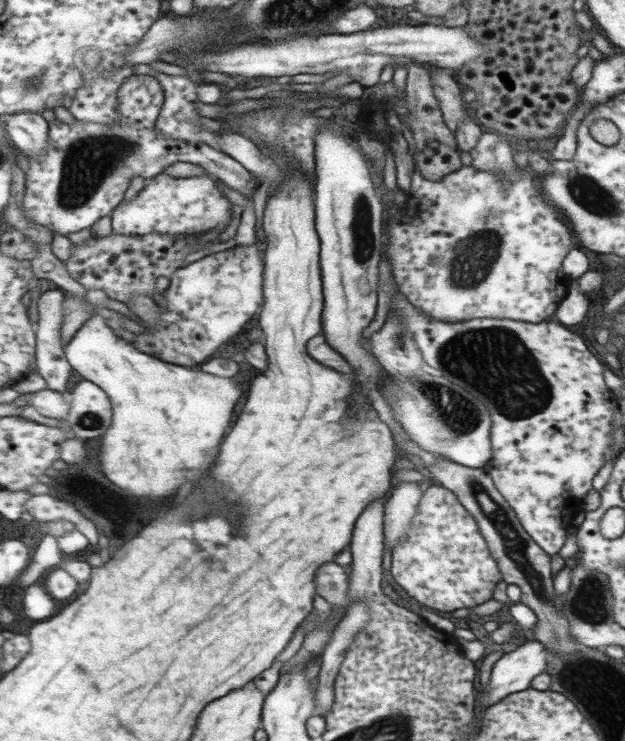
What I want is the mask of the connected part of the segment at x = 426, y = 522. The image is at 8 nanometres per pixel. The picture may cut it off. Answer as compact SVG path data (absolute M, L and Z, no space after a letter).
M439 484L431 485L421 498L418 505L418 513L412 519L416 522L414 534L406 538L400 546L396 545L398 550L392 550L392 576L396 578L396 584L406 590L408 596L416 598L420 604L430 606L434 610L442 612L454 612L458 608L472 608L476 604L488 602L492 598L492 592L496 584L502 580L501 570L494 554L490 553L484 534L480 534L478 523L466 510L466 506L459 501L453 491L442 487Z

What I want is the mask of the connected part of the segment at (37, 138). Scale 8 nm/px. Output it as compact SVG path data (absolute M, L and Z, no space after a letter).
M26 111L12 114L12 116L4 116L4 118L9 122L10 136L27 156L40 157L49 152L50 122L42 114Z

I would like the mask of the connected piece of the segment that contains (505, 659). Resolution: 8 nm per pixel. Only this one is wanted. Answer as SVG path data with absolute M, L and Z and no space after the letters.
M536 639L516 645L516 650L506 653L493 666L488 690L477 700L477 715L500 702L512 692L520 693L532 685L538 674L547 672L550 651Z

